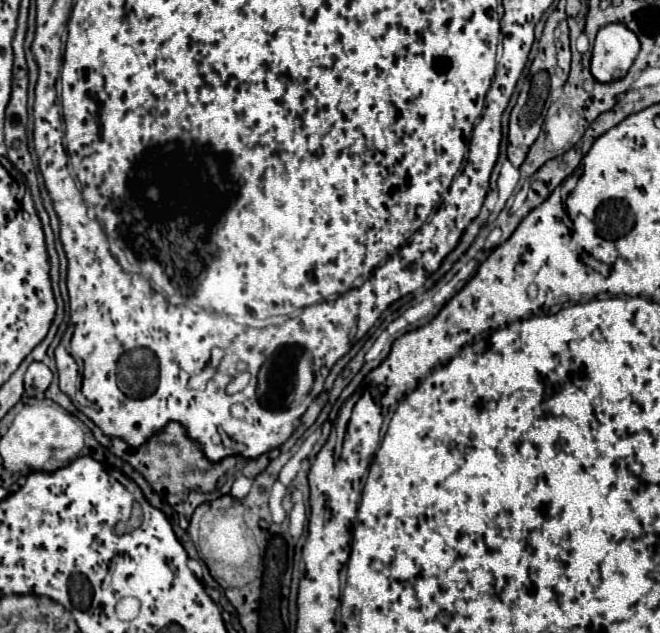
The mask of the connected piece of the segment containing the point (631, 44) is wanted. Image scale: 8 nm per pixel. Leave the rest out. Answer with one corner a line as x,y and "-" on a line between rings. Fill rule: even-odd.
613,22
599,30
593,44
591,74
597,82
613,82
627,74
639,52
637,36
623,24

